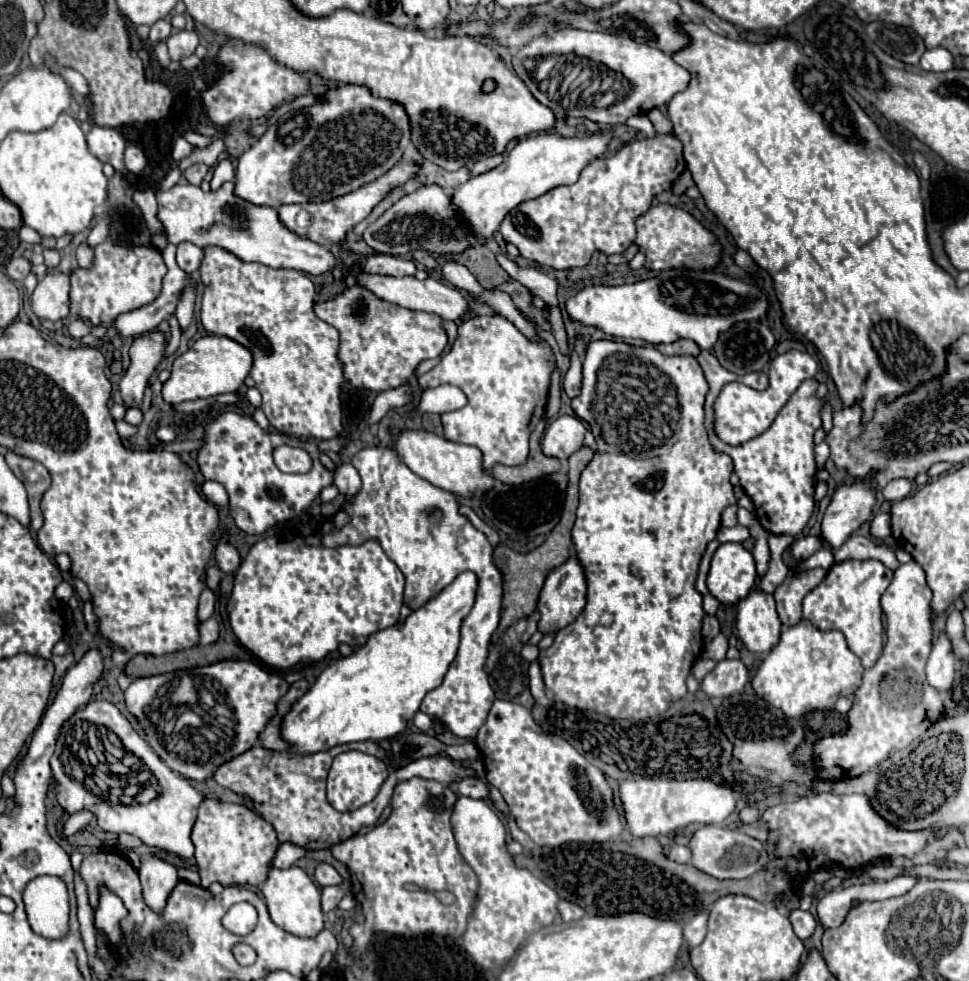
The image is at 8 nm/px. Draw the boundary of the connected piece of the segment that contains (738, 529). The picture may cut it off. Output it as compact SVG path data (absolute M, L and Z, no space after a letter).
M740 524L734 526L734 528L720 528L720 532L718 532L720 544L726 544L726 542L744 542L748 538L750 538L748 528L744 528Z

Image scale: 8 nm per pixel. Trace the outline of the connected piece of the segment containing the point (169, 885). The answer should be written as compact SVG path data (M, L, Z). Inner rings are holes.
M146 854L140 862L142 864L138 874L144 890L144 900L152 910L162 912L168 892L172 892L172 888L178 884L176 866L164 862L158 854Z

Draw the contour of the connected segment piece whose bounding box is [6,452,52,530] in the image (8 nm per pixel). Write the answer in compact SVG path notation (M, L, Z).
M14 452L6 454L6 462L10 466L10 470L18 476L18 470L22 472L22 484L28 490L28 502L30 502L30 516L32 516L32 524L30 528L40 530L42 526L42 512L40 512L40 498L42 494L48 490L50 486L50 472L36 460L32 458L24 458L18 456Z

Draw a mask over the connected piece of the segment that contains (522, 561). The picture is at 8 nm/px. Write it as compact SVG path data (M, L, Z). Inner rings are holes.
M582 446L576 454L570 456L570 470L568 470L568 492L566 492L566 502L564 502L564 512L560 522L556 524L556 528L550 532L550 536L546 538L546 542L542 546L538 546L534 552L530 554L516 554L512 550L508 550L506 546L498 544L494 548L492 560L494 566L498 568L498 572L502 574L502 582L504 582L504 598L502 598L502 614L500 614L500 626L498 626L498 634L506 632L512 624L516 624L520 618L530 616L536 610L536 602L538 602L538 594L542 590L542 584L548 576L550 570L562 566L568 558L570 558L570 546L572 546L572 526L574 526L574 518L576 518L576 508L578 508L578 480L582 470L588 466L588 462L592 460L594 452L588 446Z

